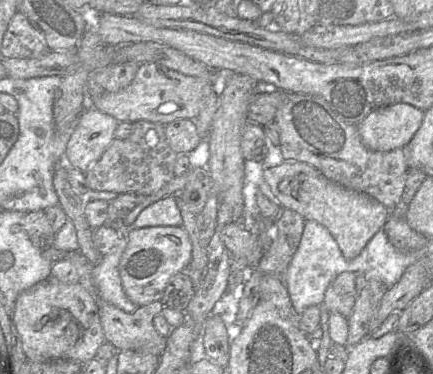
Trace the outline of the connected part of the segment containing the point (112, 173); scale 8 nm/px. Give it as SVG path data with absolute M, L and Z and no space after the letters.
M139 120L132 123L132 132L127 138L114 139L100 159L84 172L86 183L95 191L150 195L175 176L173 167L177 155L167 142L163 124Z

